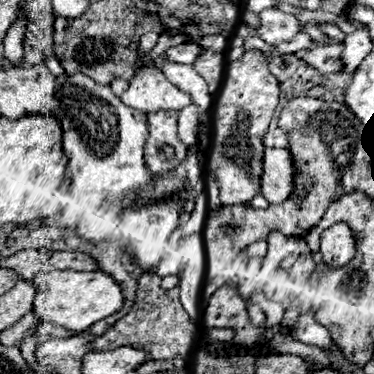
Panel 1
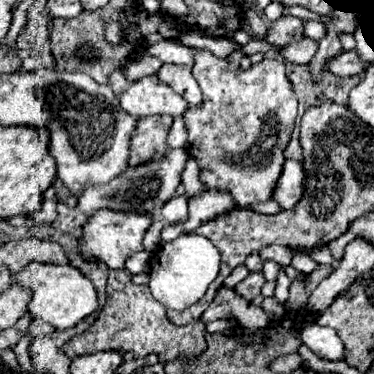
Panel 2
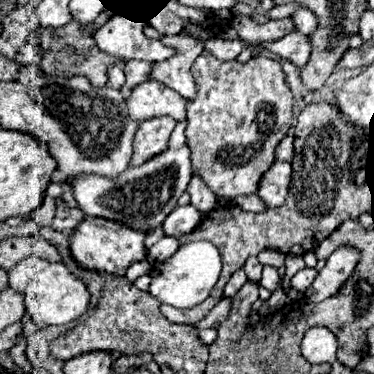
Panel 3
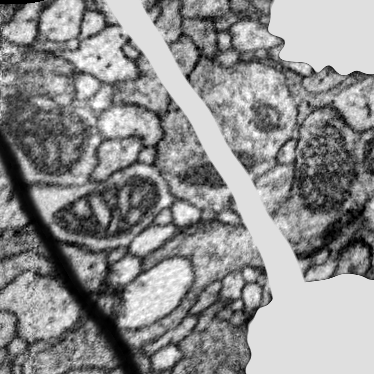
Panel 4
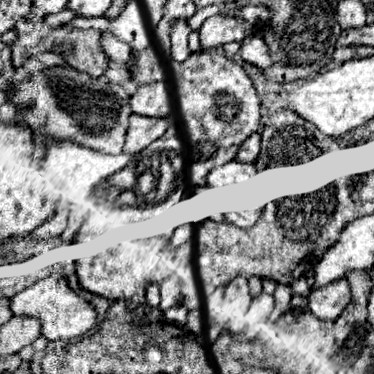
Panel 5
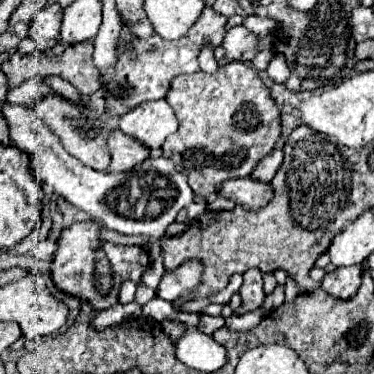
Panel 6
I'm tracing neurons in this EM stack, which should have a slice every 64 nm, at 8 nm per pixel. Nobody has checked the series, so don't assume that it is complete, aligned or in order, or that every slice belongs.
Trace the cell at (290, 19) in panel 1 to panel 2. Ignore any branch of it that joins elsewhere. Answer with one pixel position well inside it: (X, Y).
(287, 28)

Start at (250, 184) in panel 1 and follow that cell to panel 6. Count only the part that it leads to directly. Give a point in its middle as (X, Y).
(228, 124)

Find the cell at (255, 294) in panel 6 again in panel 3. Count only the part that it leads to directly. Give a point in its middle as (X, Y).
(253, 268)

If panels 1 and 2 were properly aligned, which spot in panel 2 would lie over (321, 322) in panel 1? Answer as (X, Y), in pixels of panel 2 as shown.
(326, 322)

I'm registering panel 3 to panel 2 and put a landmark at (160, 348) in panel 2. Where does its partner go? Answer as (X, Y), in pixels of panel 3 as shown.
(159, 345)

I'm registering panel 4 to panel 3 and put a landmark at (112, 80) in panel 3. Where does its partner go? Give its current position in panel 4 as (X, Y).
(85, 95)

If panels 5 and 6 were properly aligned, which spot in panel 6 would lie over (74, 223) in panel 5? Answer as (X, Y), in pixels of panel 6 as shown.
(60, 231)

